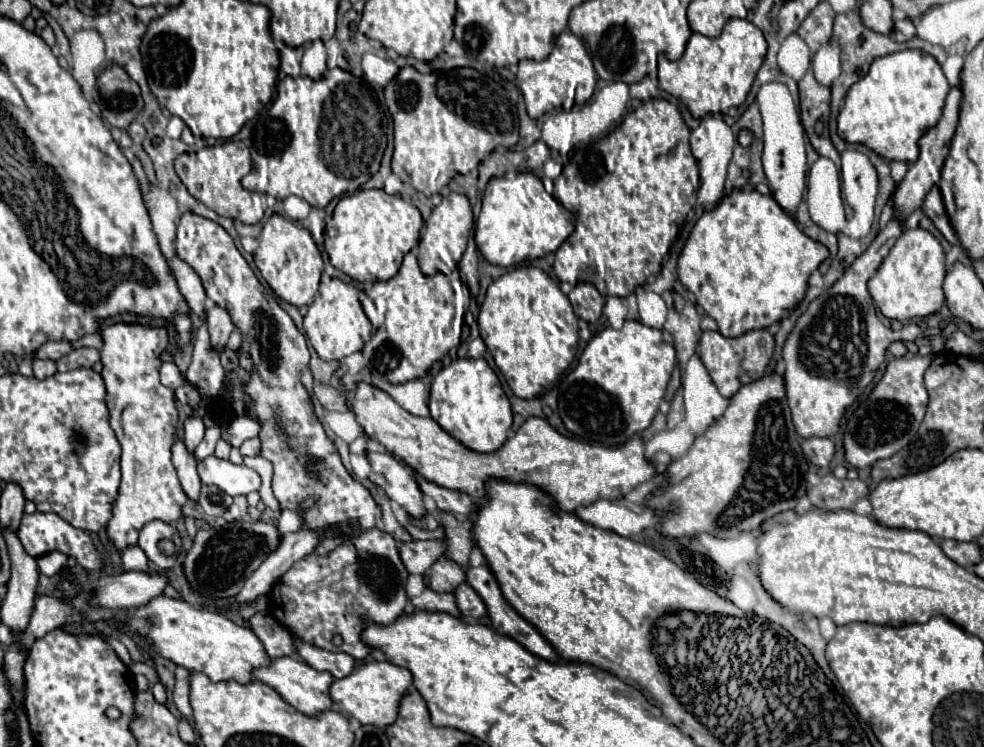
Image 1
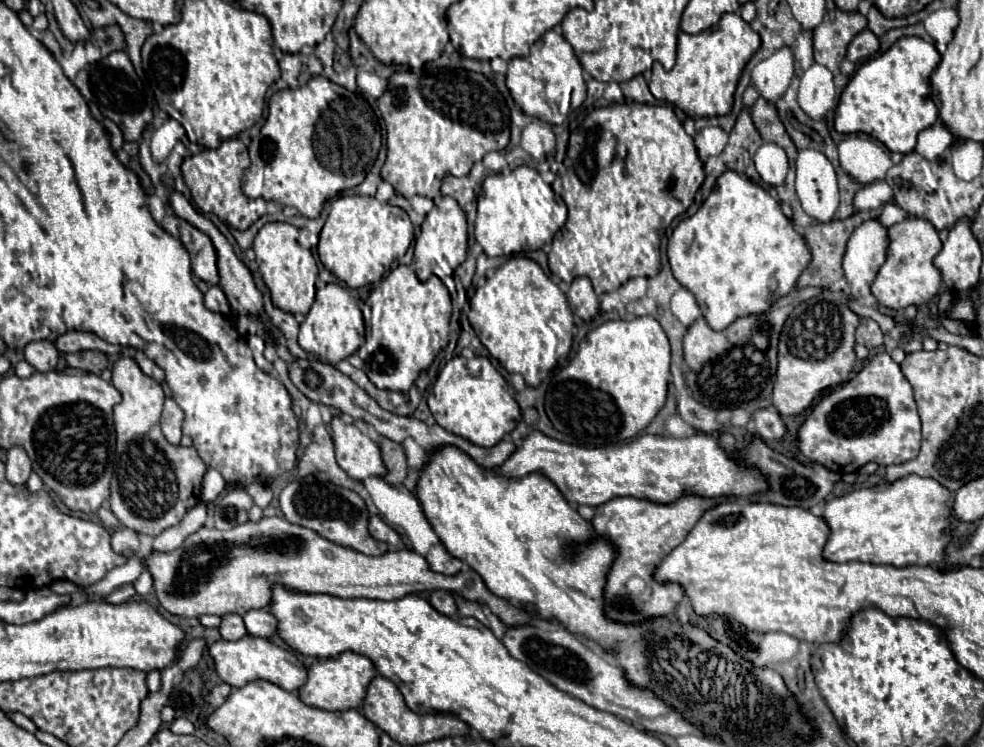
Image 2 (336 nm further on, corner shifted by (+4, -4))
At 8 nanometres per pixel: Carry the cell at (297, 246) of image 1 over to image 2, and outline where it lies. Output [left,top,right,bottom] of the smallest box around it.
[254,221,318,315]

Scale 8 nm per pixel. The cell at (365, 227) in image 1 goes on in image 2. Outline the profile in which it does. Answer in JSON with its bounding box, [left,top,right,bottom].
[318,195,414,287]

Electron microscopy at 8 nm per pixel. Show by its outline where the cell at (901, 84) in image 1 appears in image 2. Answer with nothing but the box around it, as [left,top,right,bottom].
[834,37,940,153]

